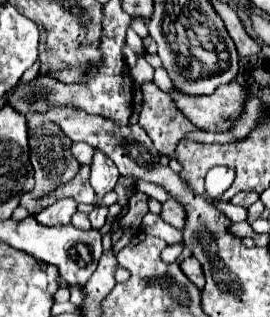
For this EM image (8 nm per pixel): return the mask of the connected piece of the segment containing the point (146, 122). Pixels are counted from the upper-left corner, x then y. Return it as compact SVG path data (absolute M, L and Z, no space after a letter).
M153 82L143 84L143 86L141 86L141 92L143 92L143 100L145 100L145 104L143 104L143 108L141 108L141 116L139 116L141 128L143 128L143 130L147 132L147 136L153 140L157 152L161 152L161 154L165 154L165 156L173 156L173 152L175 152L175 148L177 148L177 142L179 142L183 136L187 136L189 132L197 132L197 130L195 130L193 124L175 108L173 98L171 98L169 94L161 92Z

